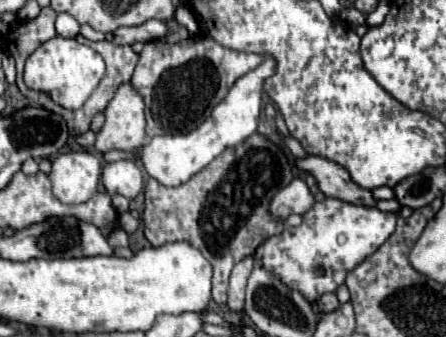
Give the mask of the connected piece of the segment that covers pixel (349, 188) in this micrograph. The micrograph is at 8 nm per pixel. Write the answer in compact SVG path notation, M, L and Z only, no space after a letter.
M309 155L305 159L297 159L297 167L303 171L309 171L317 179L319 189L327 197L335 197L339 201L363 205L363 207L375 207L377 205L377 199L373 197L373 193L369 189L359 187L351 179L347 169L337 165L335 161Z

